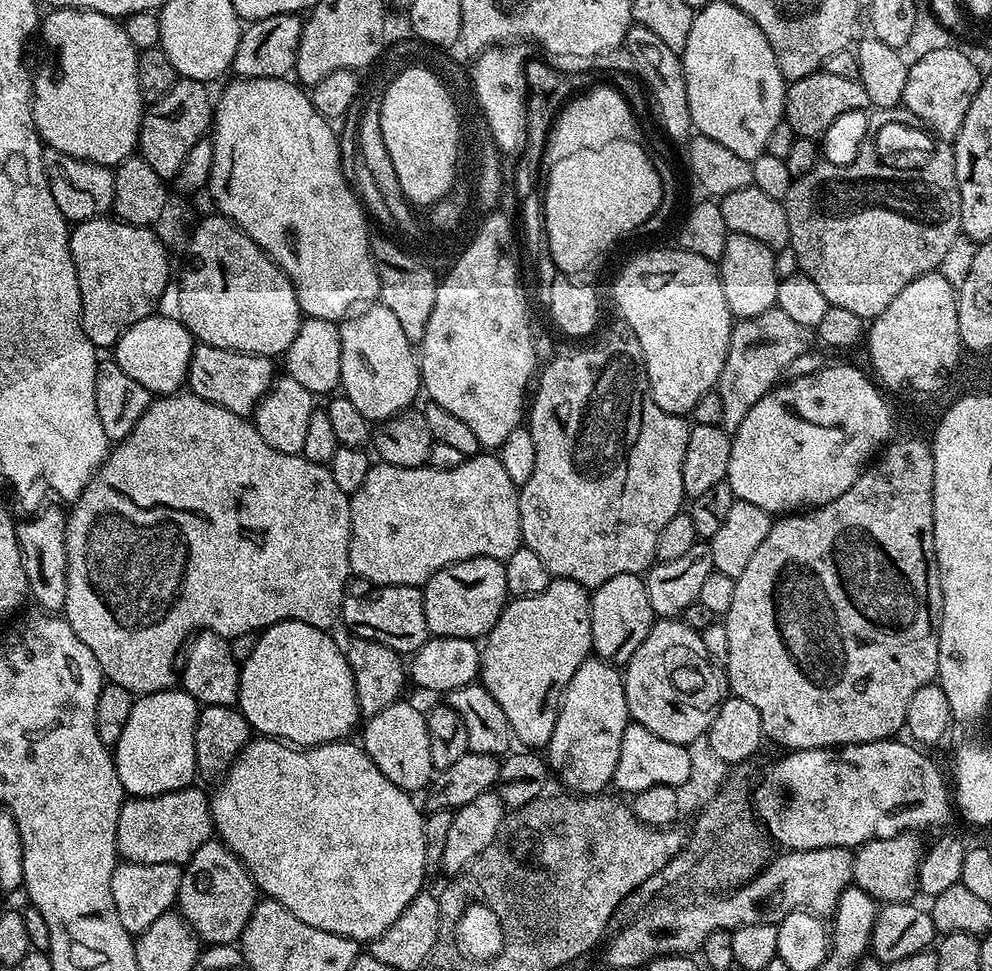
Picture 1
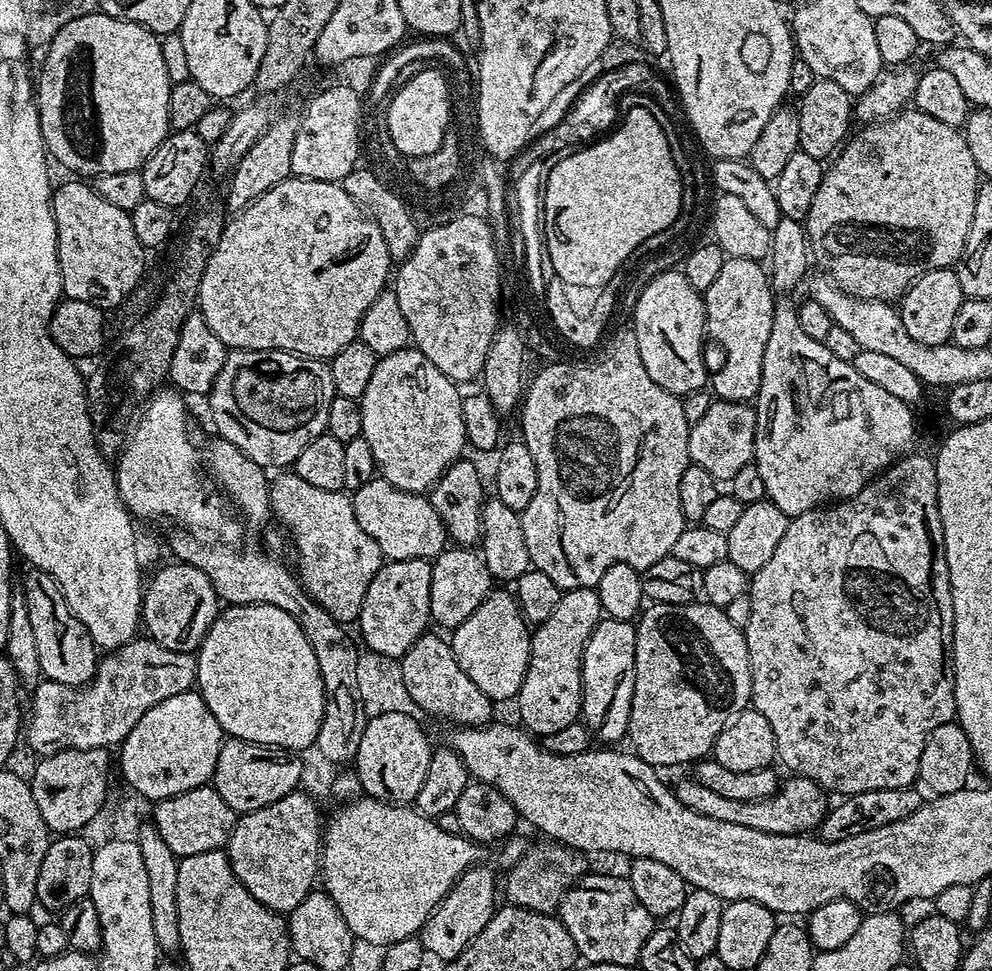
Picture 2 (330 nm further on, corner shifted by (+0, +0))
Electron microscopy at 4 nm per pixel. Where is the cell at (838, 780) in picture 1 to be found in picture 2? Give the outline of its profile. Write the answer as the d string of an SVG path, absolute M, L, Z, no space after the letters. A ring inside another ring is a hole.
M792 774L787 778L789 780L785 779L773 796L754 802L738 802L735 798L714 794L710 786L702 786L702 782L694 778L688 778L680 785L675 785L674 791L682 806L690 806L690 810L706 814L706 818L718 818L718 822L734 822L738 826L750 826L750 830L762 830L779 836L808 834L819 829L830 807L829 793L805 776Z

